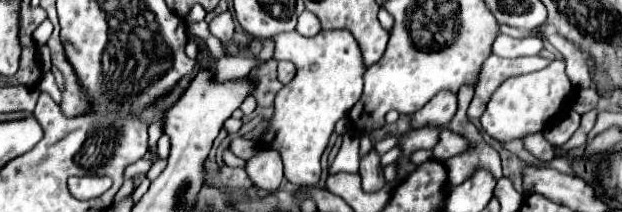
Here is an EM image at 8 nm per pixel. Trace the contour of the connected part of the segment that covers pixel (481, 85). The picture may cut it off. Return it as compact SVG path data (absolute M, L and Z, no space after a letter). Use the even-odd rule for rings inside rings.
M491 55L481 73L479 73L479 83L475 87L475 95L473 101L469 105L469 117L471 119L479 119L487 107L487 101L491 97L491 93L507 79L513 75L521 75L521 73L529 73L529 71L539 71L543 69L543 65L549 65L547 59L543 57L519 57L519 59L503 59L503 57L495 57Z

